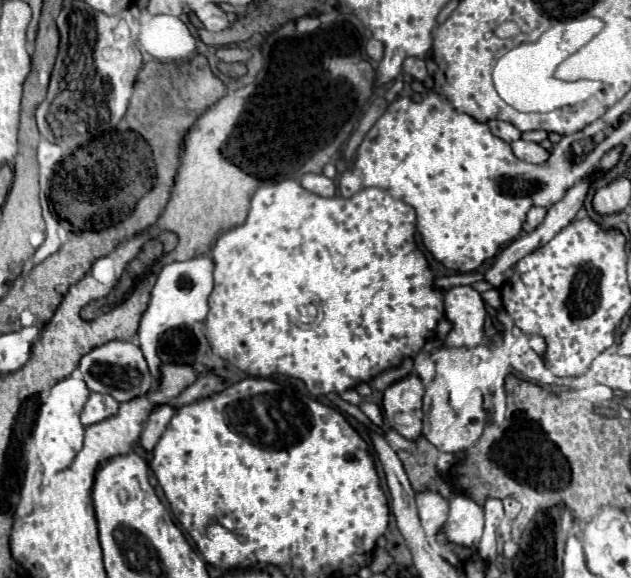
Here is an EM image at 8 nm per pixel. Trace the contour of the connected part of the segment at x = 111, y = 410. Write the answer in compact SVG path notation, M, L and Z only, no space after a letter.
M90 393L90 399L88 403L84 405L82 409L82 425L88 427L88 425L94 425L94 423L100 423L102 419L108 419L110 415L116 415L118 413L118 401L112 399L110 395L102 395L102 393Z

